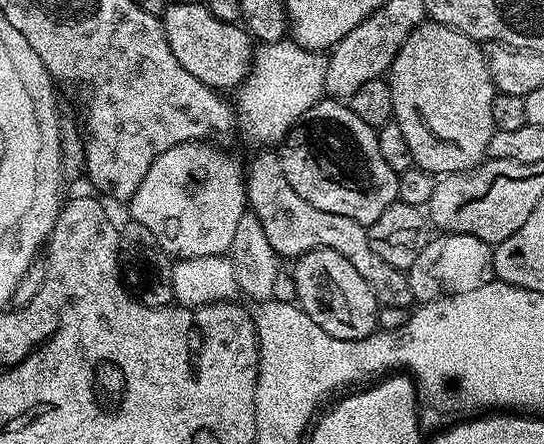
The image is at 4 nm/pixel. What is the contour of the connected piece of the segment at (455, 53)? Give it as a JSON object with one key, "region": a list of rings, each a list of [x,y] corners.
{"region":[[[428,19],[423,24],[415,27],[414,31],[405,39],[403,46],[397,51],[389,70],[389,84],[393,95],[393,111],[395,112],[393,120],[401,127],[405,140],[409,143],[409,151],[413,151],[413,159],[418,168],[432,175],[461,173],[475,168],[487,157],[487,144],[496,130],[493,123],[493,99],[497,90],[491,82],[491,68],[487,65],[487,55],[481,48],[480,42],[473,40],[471,37],[461,35],[461,31],[453,31],[453,27],[445,27],[441,23]]]}

